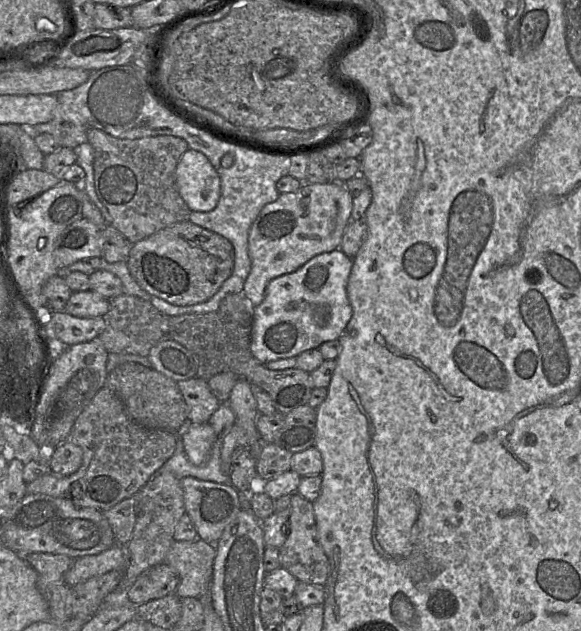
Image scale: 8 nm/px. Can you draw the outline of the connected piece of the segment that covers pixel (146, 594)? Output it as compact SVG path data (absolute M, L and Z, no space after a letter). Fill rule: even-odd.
M167 563L157 564L138 576L128 589L129 600L136 606L176 592L178 573Z

